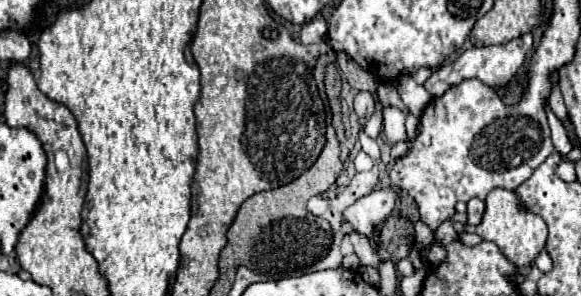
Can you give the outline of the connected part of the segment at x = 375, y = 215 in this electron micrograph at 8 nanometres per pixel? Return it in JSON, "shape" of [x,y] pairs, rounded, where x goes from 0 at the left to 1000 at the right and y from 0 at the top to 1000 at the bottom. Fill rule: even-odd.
{"shape":[[[652,635],[625,662],[594,709],[597,777],[614,777],[628,797],[639,797],[642,770],[656,764],[659,743],[676,716],[680,676],[683,649],[673,635]]]}

